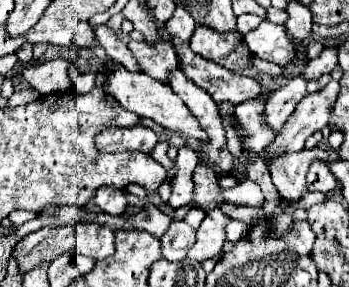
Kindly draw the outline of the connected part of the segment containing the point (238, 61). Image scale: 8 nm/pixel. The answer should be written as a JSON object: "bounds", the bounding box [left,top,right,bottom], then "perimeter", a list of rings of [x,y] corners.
{"bounds":[190,26,250,72],"perimeter":[[[196,26],[192,38],[190,38],[190,48],[208,58],[214,60],[216,64],[232,70],[232,72],[240,72],[244,68],[250,66],[250,50],[248,46],[242,42],[240,34],[218,34],[216,30],[210,30],[206,26]]]}

